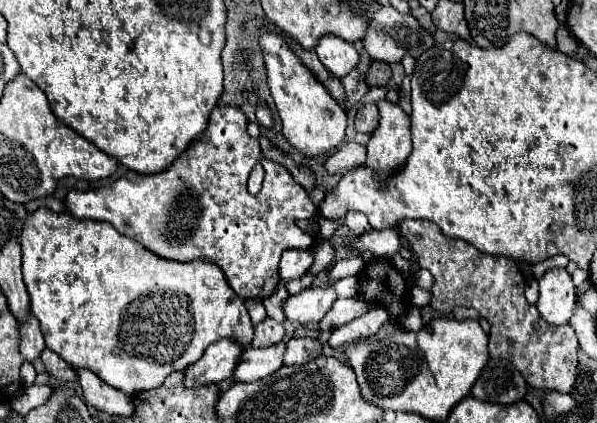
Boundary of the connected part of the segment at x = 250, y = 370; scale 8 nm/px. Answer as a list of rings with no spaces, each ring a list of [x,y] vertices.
[[[278,342],[268,348],[248,348],[244,350],[244,356],[234,372],[234,378],[238,382],[256,382],[260,378],[270,376],[272,372],[280,370],[284,366],[284,352],[286,344]]]

